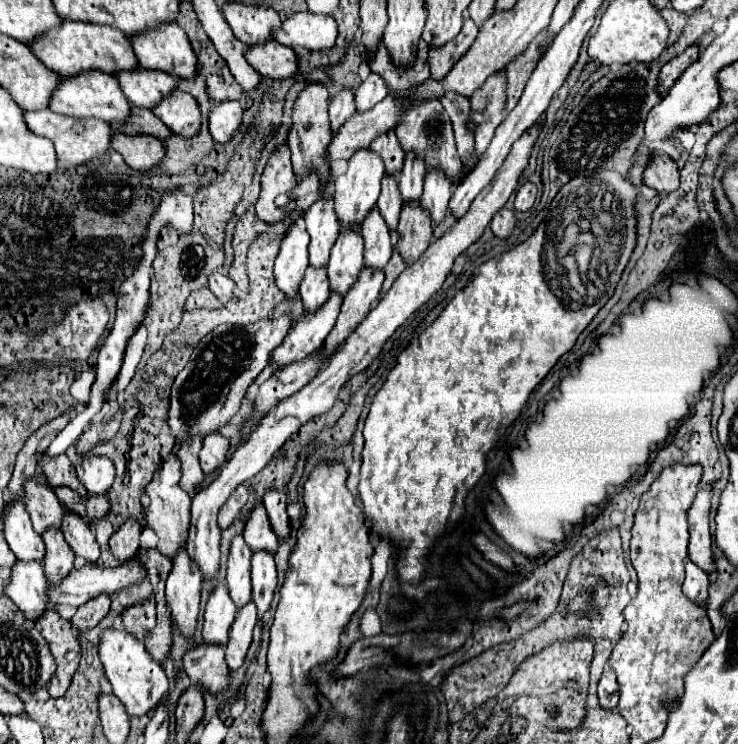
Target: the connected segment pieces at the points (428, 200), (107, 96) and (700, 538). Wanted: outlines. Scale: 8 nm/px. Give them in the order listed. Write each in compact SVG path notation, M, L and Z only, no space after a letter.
M432 170L432 174L426 174L424 194L420 202L428 210L434 224L444 220L450 196L452 196L452 182L448 182L448 178L440 174L440 170Z
M88 70L88 74L78 74L76 78L62 78L50 96L48 108L56 114L72 118L100 118L110 124L126 122L130 116L130 102L122 94L116 78L112 78L112 74L98 74L98 70Z
M710 488L698 492L692 508L688 510L688 524L690 524L688 558L696 566L702 566L702 570L708 576L716 574L716 564L712 554L712 536L710 536L710 496L712 496Z

